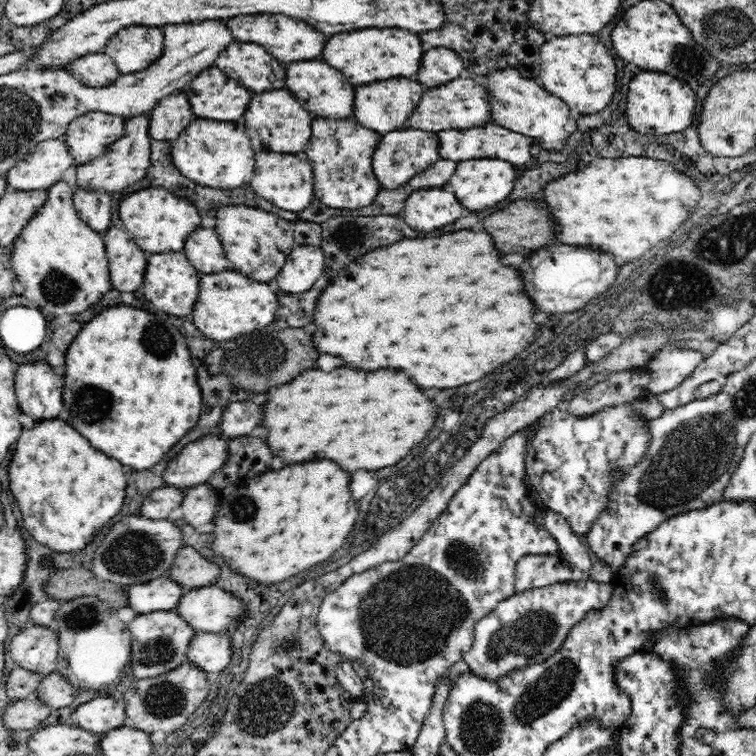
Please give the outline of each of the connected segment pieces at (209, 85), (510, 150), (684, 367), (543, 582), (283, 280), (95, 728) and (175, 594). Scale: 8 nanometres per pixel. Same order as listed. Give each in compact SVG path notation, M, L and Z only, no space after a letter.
M215 65L193 78L184 94L195 118L224 122L242 118L252 100L252 94L246 88L238 86L238 82L230 82Z
M488 121L485 125L479 127L470 127L469 129L448 129L438 131L438 138L441 139L441 157L456 163L464 162L466 159L479 159L484 157L496 157L512 163L517 169L522 170L526 162L532 158L532 146L534 140L529 135L520 134L506 127L497 125Z
M678 349L661 350L647 366L650 369L650 383L645 392L654 395L665 393L686 380L693 370L704 360L699 351Z
M558 552L522 557L517 562L515 577L515 591L521 593L557 582L579 581L587 575L576 565L565 561Z
M295 245L292 254L288 255L288 259L281 269L280 274L275 278L280 288L279 290L310 290L310 286L314 286L316 278L322 274L325 266L325 254L321 247L314 245Z
M94 697L90 702L78 706L70 719L80 728L99 735L125 725L125 703L112 697Z
M169 577L125 587L127 606L139 614L148 614L162 610L173 610L186 588L176 584Z

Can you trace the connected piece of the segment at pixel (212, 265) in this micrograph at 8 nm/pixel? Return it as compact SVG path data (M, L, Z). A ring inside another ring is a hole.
M212 228L194 230L186 240L184 252L190 264L204 274L214 274L218 270L234 270L234 266L230 266L230 260L222 250L220 238Z

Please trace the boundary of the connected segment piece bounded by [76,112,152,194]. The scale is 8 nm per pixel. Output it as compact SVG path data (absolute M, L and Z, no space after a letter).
M150 112L127 117L123 126L123 135L107 146L106 154L96 157L90 163L77 165L76 184L81 187L98 188L110 194L118 194L126 186L134 186L134 182L142 184L146 176L150 180L151 150L150 150Z

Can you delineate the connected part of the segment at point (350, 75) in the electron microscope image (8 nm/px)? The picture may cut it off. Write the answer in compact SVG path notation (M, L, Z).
M362 28L332 36L322 52L322 58L340 70L348 82L366 84L394 77L416 78L418 62L422 58L422 42L416 34L398 28Z

